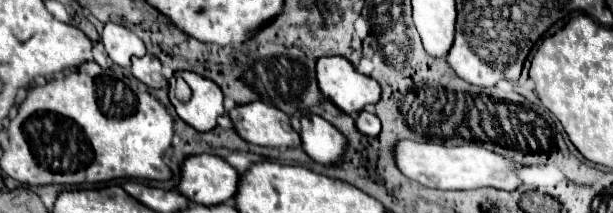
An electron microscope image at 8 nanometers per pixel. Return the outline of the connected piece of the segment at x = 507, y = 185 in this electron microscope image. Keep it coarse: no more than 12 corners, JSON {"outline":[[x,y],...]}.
{"outline":[[400,140],[398,170],[438,190],[518,186],[480,144]]}

